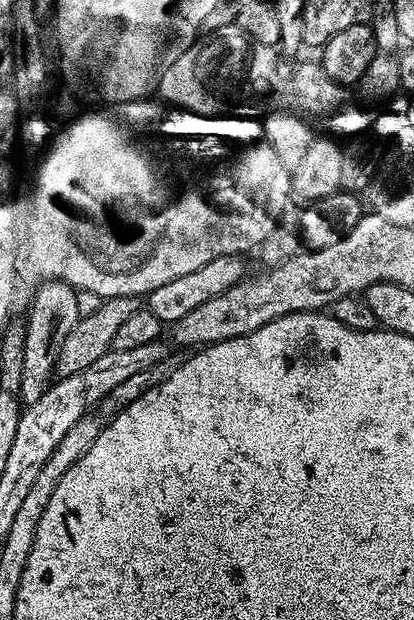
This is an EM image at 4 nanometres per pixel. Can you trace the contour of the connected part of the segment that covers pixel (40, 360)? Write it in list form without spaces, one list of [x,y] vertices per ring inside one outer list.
[[[44,282],[31,299],[31,305],[25,314],[25,352],[21,362],[21,388],[18,395],[24,403],[30,404],[41,400],[45,392],[51,387],[57,371],[55,365],[59,359],[61,346],[69,332],[79,323],[80,295],[68,282]]]

